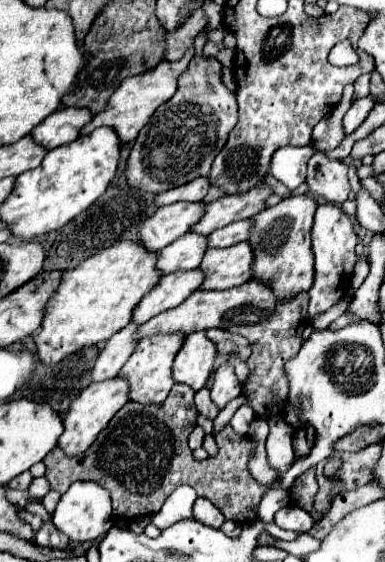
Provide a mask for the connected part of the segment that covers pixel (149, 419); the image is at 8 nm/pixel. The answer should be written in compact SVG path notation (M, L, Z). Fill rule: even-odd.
M176 383L160 407L128 401L84 455L68 457L58 447L50 451L44 463L46 479L50 481L52 489L64 493L74 481L94 481L110 491L116 517L136 519L158 513L166 497L178 485L190 485L196 489L198 497L208 499L226 519L243 523L246 509L253 508L256 519L256 509L268 487L256 483L248 471L248 457L252 455L254 443L246 435L242 439L230 425L226 425L218 437L218 455L208 457L206 461L196 461L186 439L180 435L182 431L190 435L196 427L198 411L194 404L195 393L190 387Z

